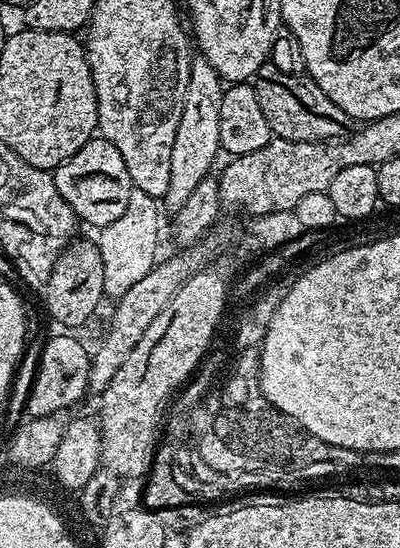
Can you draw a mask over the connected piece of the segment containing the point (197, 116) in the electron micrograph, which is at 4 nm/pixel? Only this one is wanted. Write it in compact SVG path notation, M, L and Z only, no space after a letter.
M202 57L193 58L192 76L186 85L186 97L182 105L182 117L178 121L178 133L174 133L174 150L170 153L170 189L166 189L162 203L175 209L198 189L198 181L209 174L216 154L221 154L219 141L219 109L225 84L213 67Z

